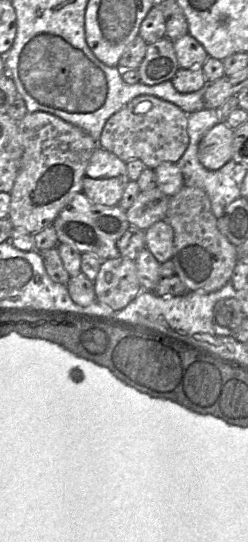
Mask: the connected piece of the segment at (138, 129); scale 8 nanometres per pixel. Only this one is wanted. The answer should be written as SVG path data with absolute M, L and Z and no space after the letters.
M140 95L133 98L123 108L111 115L106 121L100 139L99 147L114 153L121 160L141 160L146 167L155 168L163 162L178 162L189 144L188 113L177 105L153 95Z

